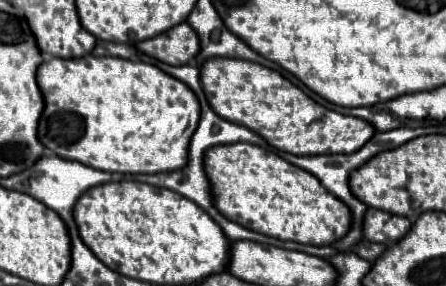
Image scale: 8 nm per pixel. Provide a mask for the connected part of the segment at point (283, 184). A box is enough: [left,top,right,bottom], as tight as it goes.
[204,144,350,246]

